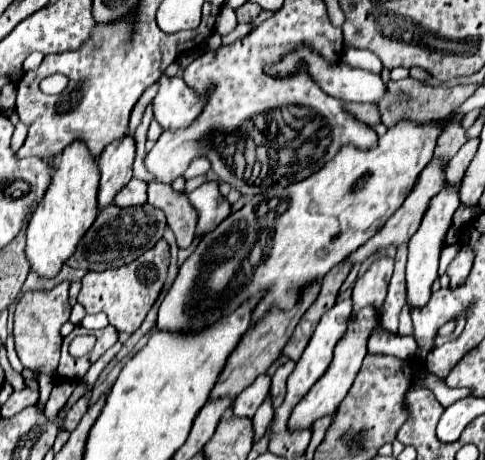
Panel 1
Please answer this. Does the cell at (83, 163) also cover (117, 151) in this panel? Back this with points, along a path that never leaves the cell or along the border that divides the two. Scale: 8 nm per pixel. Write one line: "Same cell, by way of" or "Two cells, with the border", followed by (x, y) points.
Two cells, with the border (96, 160), (100, 173), (100, 183), (97, 193), (98, 212)

